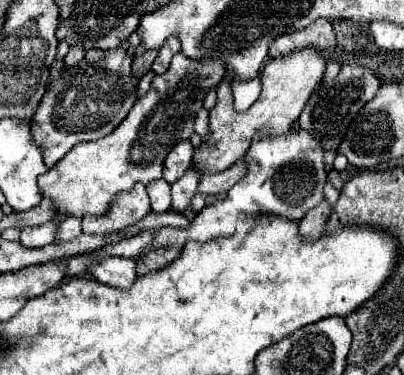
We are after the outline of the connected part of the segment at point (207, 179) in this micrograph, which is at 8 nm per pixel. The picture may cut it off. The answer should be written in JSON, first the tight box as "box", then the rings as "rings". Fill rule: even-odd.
{"box":[197,161,245,195],"rings":[[[237,161],[233,167],[219,171],[219,173],[205,173],[199,181],[197,193],[201,195],[219,195],[219,193],[227,193],[245,173],[245,161]]]}

